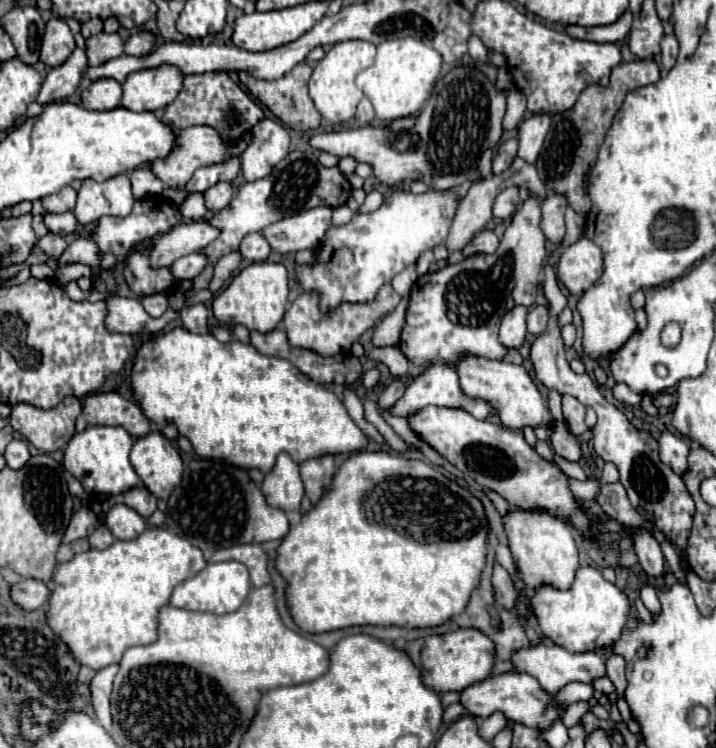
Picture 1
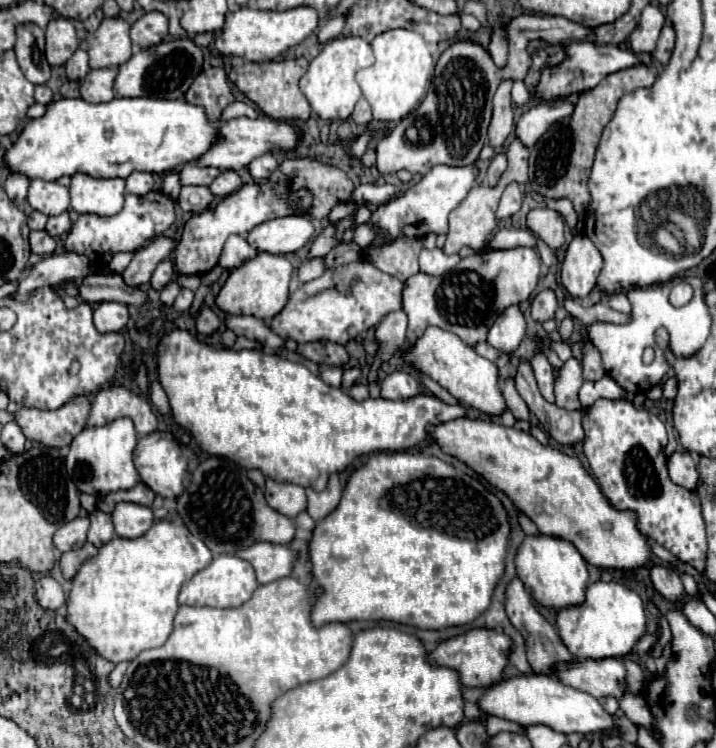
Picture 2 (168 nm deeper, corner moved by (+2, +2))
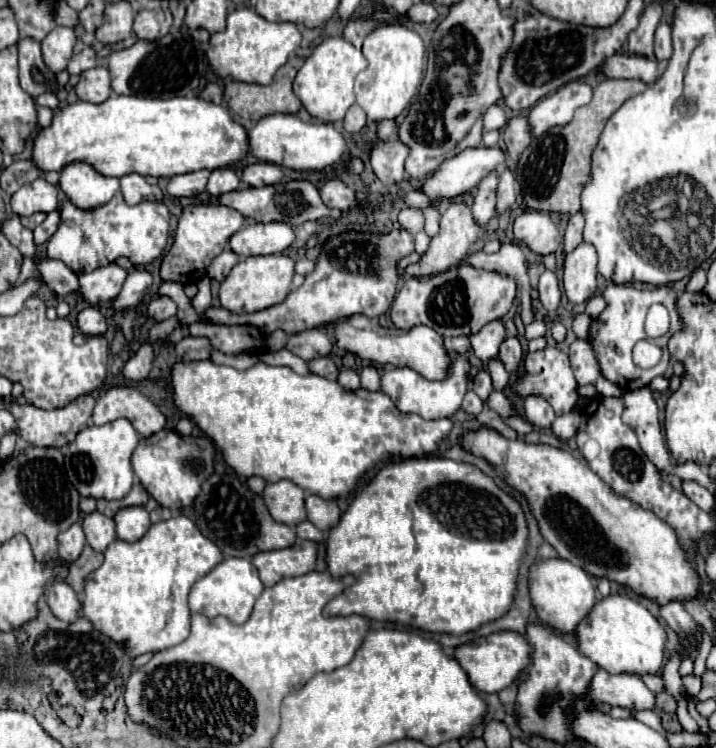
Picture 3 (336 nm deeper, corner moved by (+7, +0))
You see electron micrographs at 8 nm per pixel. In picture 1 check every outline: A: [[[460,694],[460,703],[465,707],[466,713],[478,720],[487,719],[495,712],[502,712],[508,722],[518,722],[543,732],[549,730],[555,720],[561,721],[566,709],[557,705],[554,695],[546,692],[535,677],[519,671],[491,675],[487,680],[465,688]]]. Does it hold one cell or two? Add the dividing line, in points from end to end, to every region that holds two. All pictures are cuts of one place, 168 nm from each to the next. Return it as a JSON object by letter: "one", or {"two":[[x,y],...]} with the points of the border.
{"A":"one"}

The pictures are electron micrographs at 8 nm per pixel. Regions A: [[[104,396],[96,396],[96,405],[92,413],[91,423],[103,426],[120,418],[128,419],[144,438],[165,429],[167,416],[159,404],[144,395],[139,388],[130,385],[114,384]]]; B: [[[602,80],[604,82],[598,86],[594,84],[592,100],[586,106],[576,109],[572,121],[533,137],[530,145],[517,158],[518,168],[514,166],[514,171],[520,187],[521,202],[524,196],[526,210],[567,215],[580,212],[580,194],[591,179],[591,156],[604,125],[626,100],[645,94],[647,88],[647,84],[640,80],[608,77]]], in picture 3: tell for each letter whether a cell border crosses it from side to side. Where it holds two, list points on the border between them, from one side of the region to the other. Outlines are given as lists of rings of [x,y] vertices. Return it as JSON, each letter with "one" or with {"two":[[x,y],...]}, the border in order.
{"A":"one","B":"one"}

